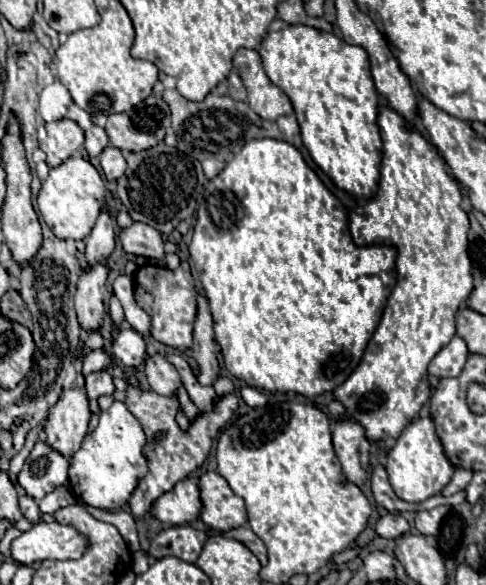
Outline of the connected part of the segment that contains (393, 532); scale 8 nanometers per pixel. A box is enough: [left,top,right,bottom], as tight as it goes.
[376,512,410,538]

